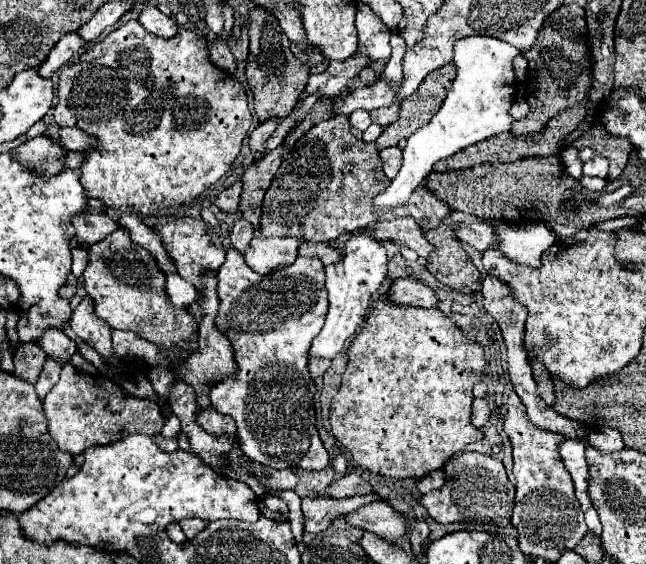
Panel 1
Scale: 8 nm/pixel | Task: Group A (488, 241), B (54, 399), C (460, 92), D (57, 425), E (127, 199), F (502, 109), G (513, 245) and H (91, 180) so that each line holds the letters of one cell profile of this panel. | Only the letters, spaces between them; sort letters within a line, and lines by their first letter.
A
B D
C F
E H
G

